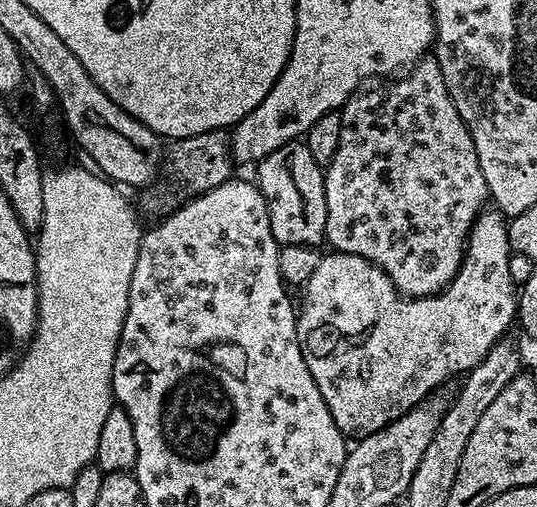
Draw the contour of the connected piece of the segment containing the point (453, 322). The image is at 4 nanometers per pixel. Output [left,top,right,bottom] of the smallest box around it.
[296,211,518,435]

